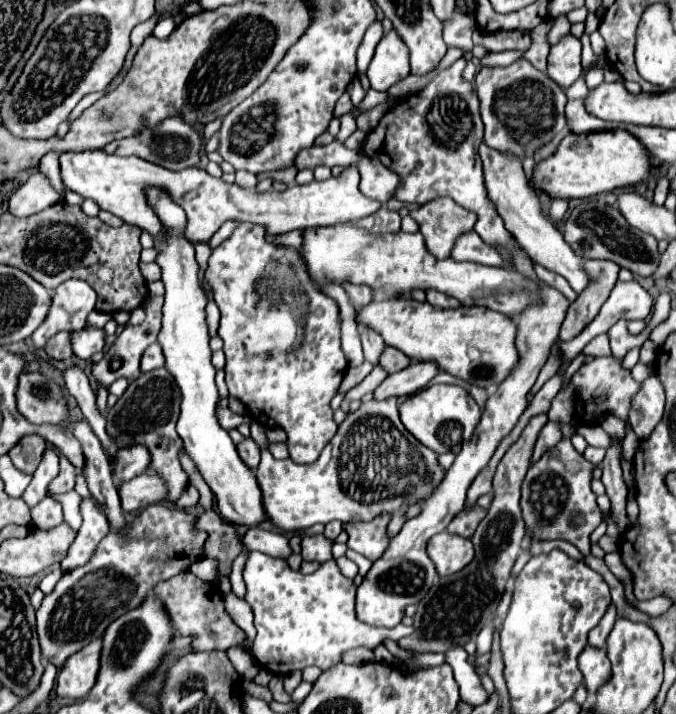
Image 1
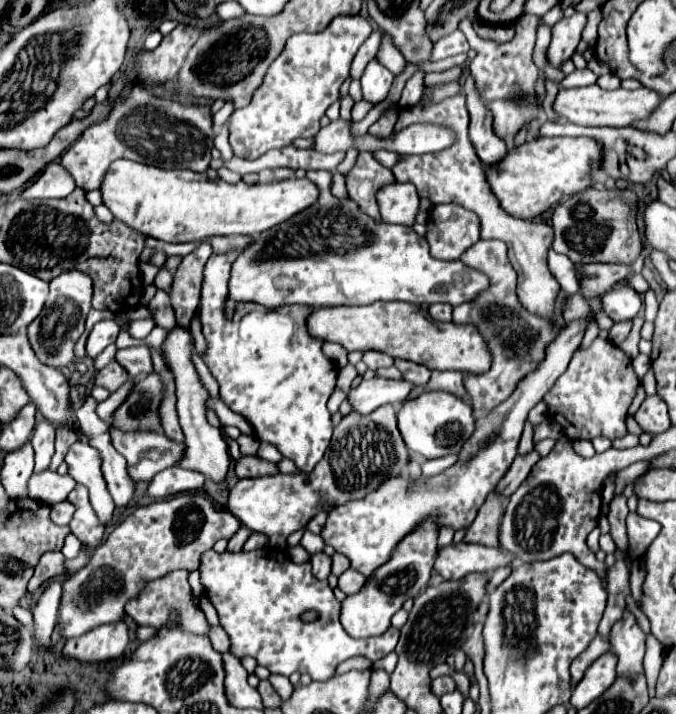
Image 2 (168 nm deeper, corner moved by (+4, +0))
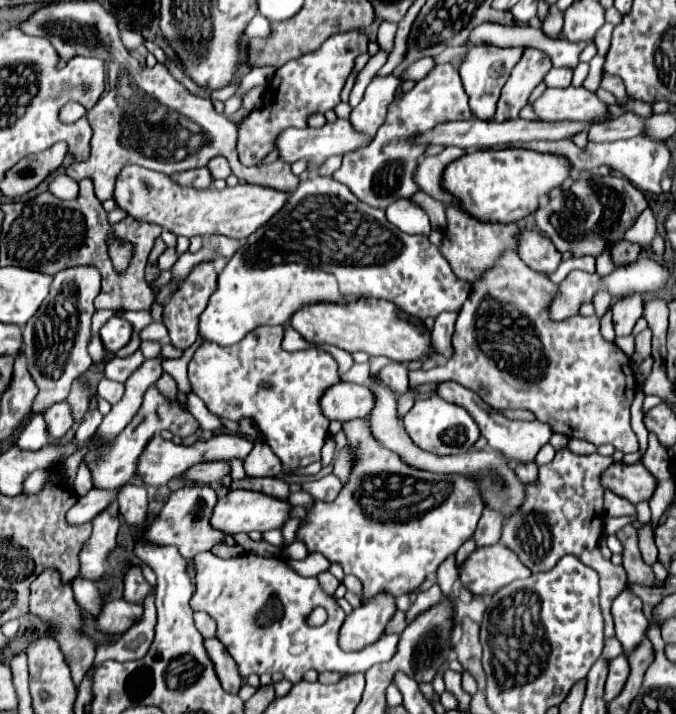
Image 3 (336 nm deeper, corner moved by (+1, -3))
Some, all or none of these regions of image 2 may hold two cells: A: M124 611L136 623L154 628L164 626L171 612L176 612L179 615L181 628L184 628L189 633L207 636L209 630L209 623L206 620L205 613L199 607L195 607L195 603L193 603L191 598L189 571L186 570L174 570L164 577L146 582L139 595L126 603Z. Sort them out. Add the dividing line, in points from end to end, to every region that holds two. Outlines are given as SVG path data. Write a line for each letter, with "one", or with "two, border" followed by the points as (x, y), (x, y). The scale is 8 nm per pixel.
A: one

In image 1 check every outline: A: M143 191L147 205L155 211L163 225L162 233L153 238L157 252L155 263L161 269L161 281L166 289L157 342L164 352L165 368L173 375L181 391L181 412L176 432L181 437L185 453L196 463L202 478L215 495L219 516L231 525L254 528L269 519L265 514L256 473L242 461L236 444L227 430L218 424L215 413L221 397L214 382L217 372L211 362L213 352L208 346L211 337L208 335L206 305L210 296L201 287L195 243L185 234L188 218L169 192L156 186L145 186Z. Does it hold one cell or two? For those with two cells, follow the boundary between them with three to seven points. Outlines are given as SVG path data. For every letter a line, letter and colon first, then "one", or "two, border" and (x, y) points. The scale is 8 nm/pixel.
A: one

